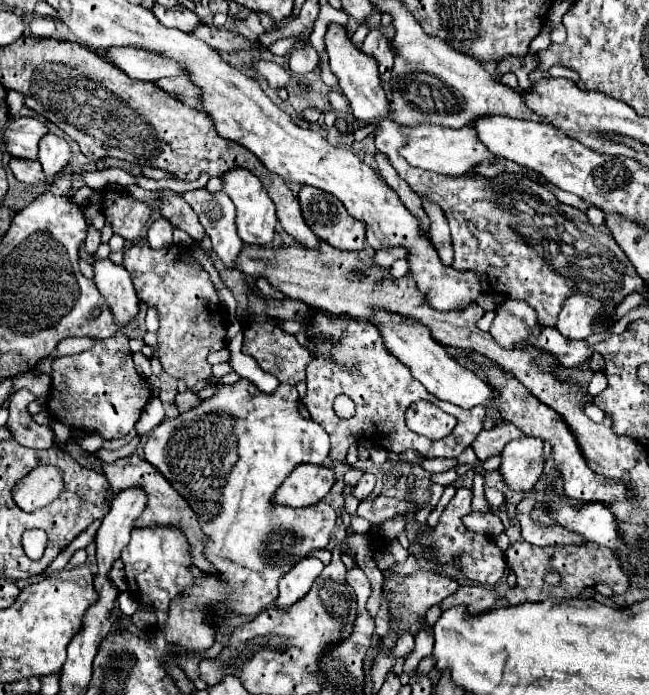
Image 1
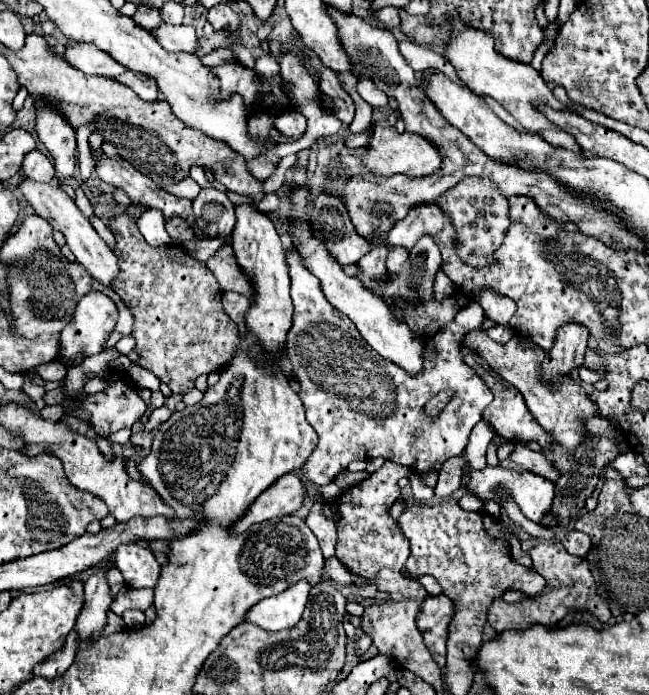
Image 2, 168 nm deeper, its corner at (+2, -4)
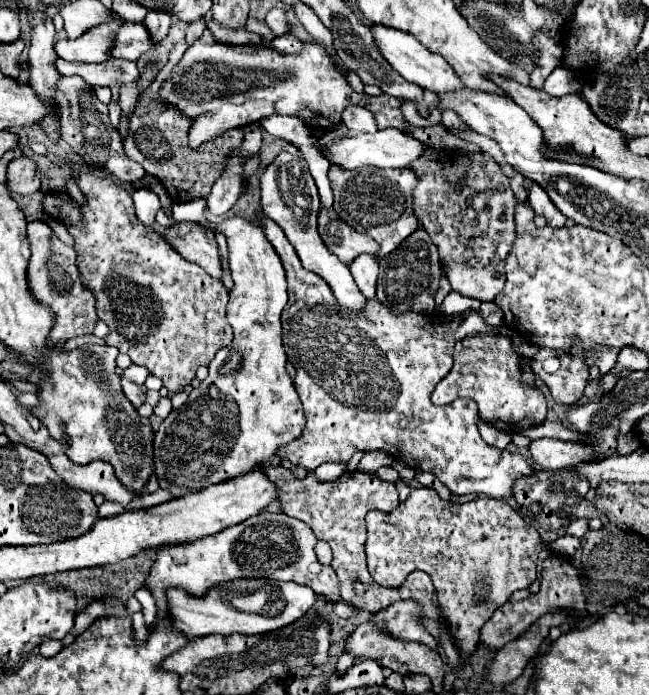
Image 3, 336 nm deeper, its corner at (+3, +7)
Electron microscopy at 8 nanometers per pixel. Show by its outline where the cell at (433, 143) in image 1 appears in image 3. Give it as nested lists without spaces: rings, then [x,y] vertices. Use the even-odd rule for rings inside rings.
[[[384,128],[376,134],[354,134],[340,140],[334,140],[334,144],[326,150],[326,158],[342,168],[360,168],[360,166],[374,166],[374,168],[406,168],[414,160],[422,156],[426,150],[426,144],[408,136],[406,132],[398,128]]]

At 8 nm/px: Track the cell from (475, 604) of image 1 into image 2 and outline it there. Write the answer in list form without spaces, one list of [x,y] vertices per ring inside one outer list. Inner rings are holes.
[[[445,595],[427,597],[419,609],[417,625],[423,635],[423,643],[427,645],[439,667],[445,667],[445,641],[451,615],[453,603]]]

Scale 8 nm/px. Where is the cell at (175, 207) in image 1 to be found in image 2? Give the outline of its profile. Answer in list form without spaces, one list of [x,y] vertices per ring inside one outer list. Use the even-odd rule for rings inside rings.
[[[91,149],[91,157],[93,157],[93,159],[99,159],[99,161],[95,161],[95,173],[97,173],[97,177],[99,177],[101,181],[105,181],[105,183],[109,183],[109,185],[113,185],[113,187],[123,189],[123,191],[125,191],[137,205],[141,203],[141,205],[145,205],[145,207],[155,207],[155,209],[163,211],[165,219],[171,219],[171,217],[183,217],[185,221],[189,221],[189,223],[193,225],[195,217],[193,217],[191,201],[187,201],[187,199],[179,199],[179,197],[175,197],[175,195],[163,191],[163,189],[157,187],[151,179],[147,179],[147,175],[135,171],[135,167],[131,167],[131,165],[129,165],[125,159],[121,159],[121,157],[119,157],[119,159],[111,159],[111,157],[107,157],[101,149],[99,149],[99,151],[93,151],[93,149]]]

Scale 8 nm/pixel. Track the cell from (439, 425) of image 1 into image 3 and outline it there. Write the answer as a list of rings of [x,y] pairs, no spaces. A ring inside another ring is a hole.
[[[470,336],[454,346],[454,368],[442,378],[432,394],[434,404],[448,404],[456,398],[472,398],[480,408],[480,418],[498,430],[516,432],[530,426],[538,426],[546,420],[546,400],[538,388],[530,388],[520,382],[520,356],[514,352],[510,338],[506,336]]]

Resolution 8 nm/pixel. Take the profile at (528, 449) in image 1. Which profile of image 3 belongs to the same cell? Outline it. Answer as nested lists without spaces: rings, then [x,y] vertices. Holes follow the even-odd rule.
[[[552,438],[532,440],[528,450],[538,470],[562,470],[568,466],[576,466],[580,462],[594,460],[594,452],[590,452],[590,446]]]

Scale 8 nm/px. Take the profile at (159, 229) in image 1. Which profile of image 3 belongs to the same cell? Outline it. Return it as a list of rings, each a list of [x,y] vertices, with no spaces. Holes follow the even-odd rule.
[[[140,188],[134,192],[134,208],[136,208],[136,216],[144,226],[152,226],[156,224],[156,212],[162,208],[158,196],[150,190],[150,188]]]

